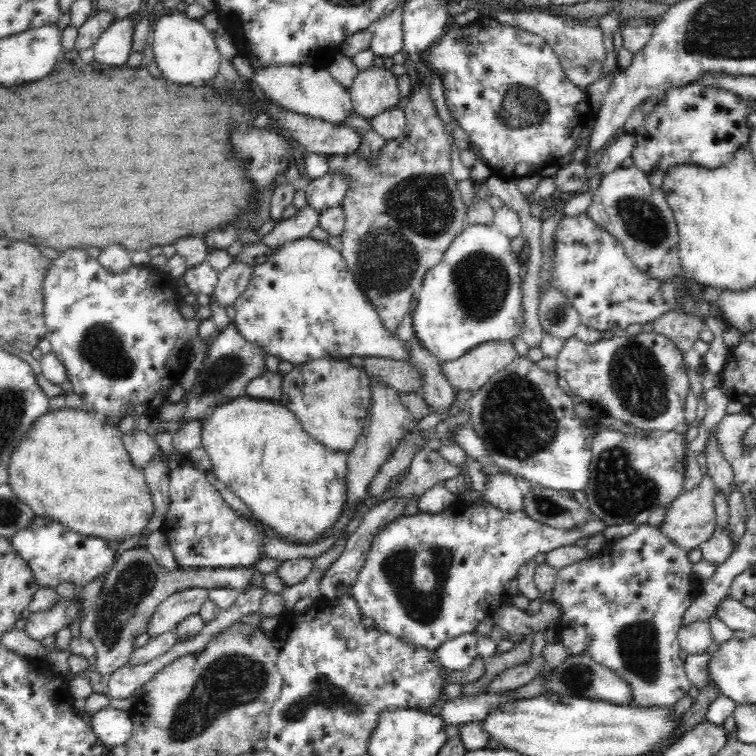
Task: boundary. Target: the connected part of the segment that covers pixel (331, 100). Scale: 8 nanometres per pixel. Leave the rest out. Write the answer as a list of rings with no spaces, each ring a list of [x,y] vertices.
[[[271,65],[261,67],[253,75],[253,81],[265,96],[296,114],[320,118],[334,125],[342,125],[346,114],[352,110],[349,91],[336,82],[326,67],[312,65]]]

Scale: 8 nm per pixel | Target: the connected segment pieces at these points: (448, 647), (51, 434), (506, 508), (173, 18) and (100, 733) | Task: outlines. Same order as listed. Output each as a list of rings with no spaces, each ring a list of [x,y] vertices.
[[[466,633],[452,640],[443,642],[436,650],[438,662],[443,668],[450,670],[464,670],[475,658],[479,657],[476,645],[478,636],[475,633]]]
[[[49,410],[34,418],[24,438],[10,454],[8,485],[14,495],[24,502],[35,516],[46,516],[69,530],[88,537],[110,539],[122,543],[138,535],[154,516],[154,504],[145,475],[130,463],[120,431],[102,423],[102,418],[90,410]]]
[[[504,474],[487,479],[488,489],[483,495],[491,506],[503,512],[525,512],[524,494],[518,488],[517,480]]]
[[[165,13],[153,27],[152,51],[158,68],[174,84],[202,84],[219,73],[220,56],[213,34],[186,14]]]
[[[112,703],[94,712],[88,726],[106,748],[121,746],[132,734],[132,715],[127,707]]]

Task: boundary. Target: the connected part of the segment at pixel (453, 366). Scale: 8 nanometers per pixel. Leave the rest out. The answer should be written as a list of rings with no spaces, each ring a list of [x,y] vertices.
[[[490,340],[474,346],[456,360],[443,363],[441,371],[455,390],[477,391],[492,374],[504,370],[516,355],[512,341]]]

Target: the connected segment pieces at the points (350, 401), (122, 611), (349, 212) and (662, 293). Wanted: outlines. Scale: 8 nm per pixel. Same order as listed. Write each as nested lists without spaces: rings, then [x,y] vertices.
[[[329,357],[295,365],[290,372],[282,373],[282,378],[282,394],[278,402],[296,415],[304,430],[314,440],[332,450],[348,453],[362,432],[371,403],[371,382],[368,380],[368,375],[360,369],[360,366],[350,365],[348,360],[336,360]]]
[[[145,546],[138,548],[132,548],[132,550],[126,550],[118,556],[114,566],[103,576],[101,593],[94,600],[92,608],[87,611],[82,619],[80,625],[80,634],[82,637],[87,638],[92,642],[95,648],[95,655],[97,658],[97,672],[102,677],[107,678],[112,674],[114,670],[118,670],[118,667],[124,666],[129,662],[129,656],[133,651],[133,644],[136,636],[142,633],[146,633],[146,626],[150,622],[153,613],[156,612],[156,608],[164,601],[168,596],[184,590],[187,588],[235,588],[241,592],[245,591],[252,580],[254,572],[253,567],[248,568],[225,568],[225,569],[174,569],[164,568],[159,562],[148,552]]]
[[[422,86],[409,95],[403,111],[406,127],[402,136],[386,141],[372,164],[365,160],[360,150],[352,154],[326,155],[326,173],[344,175],[348,181],[340,204],[344,211],[344,226],[339,253],[345,269],[352,274],[364,297],[374,305],[384,328],[392,334],[410,311],[411,300],[416,297],[425,275],[441,262],[450,243],[462,232],[468,214],[457,180],[452,178],[449,133],[432,105],[429,89]]]
[[[586,214],[573,218],[562,216],[552,240],[554,256],[548,285],[558,289],[575,305],[578,325],[601,333],[606,330],[626,331],[630,324],[650,324],[676,306],[676,283],[660,283],[658,279],[638,271],[622,243],[592,223]]]

